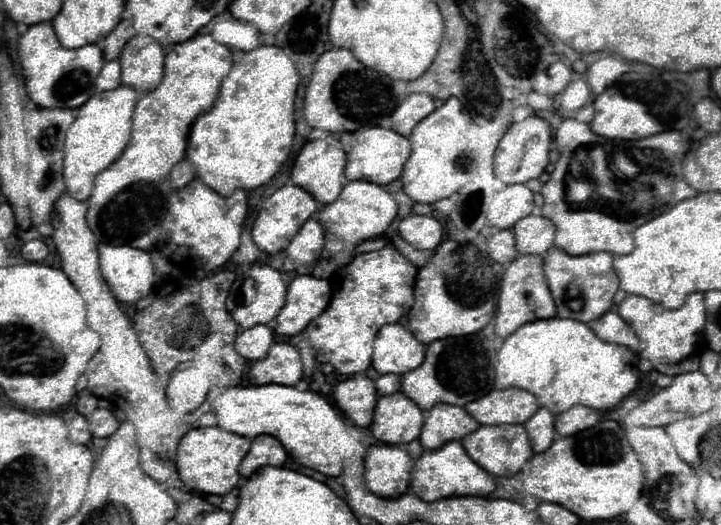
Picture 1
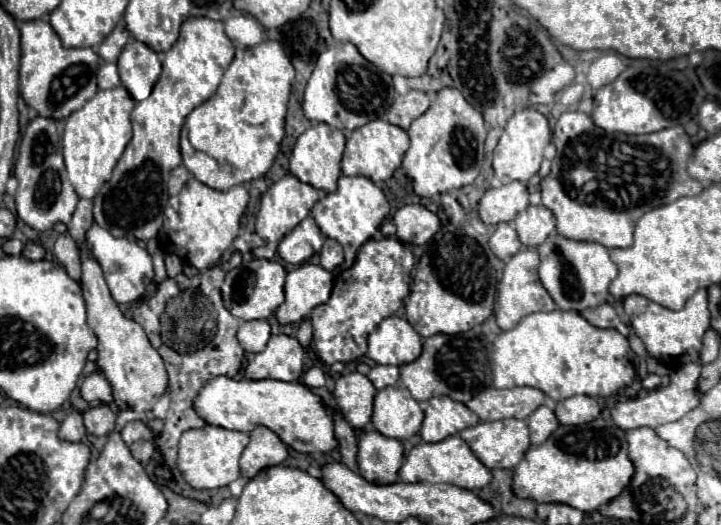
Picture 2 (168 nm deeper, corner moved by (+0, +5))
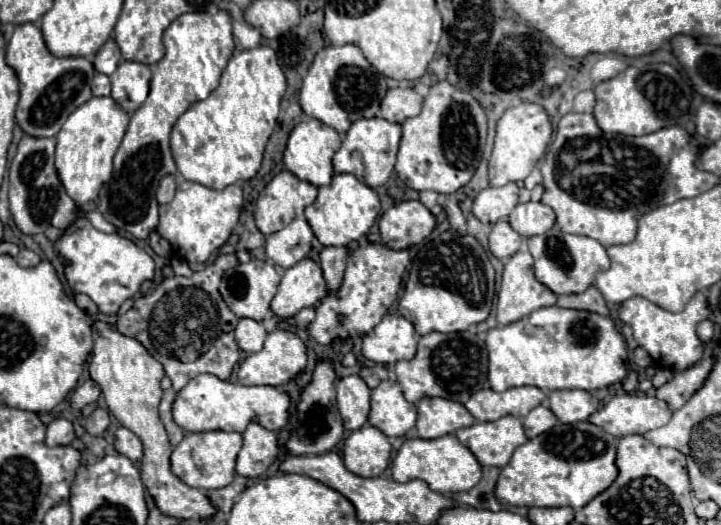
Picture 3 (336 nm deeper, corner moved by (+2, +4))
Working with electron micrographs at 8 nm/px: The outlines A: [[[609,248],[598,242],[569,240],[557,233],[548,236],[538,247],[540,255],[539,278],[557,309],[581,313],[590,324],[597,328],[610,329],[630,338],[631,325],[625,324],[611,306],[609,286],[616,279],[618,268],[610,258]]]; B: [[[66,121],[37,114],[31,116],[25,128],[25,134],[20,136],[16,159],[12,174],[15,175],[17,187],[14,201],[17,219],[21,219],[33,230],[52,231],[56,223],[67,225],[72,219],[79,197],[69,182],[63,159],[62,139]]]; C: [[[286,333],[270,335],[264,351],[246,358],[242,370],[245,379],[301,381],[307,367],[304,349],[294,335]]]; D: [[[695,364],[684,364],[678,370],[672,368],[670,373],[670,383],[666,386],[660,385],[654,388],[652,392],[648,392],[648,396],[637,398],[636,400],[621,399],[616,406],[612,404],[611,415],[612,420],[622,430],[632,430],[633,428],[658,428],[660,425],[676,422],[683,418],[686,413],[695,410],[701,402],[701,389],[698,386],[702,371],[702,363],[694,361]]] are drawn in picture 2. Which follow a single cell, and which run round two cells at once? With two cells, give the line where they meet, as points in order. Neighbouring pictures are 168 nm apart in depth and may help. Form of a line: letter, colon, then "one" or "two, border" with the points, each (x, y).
A: two, border (609, 302), (603, 303), (600, 306), (589, 307), (581, 313)
B: one
C: one
D: one

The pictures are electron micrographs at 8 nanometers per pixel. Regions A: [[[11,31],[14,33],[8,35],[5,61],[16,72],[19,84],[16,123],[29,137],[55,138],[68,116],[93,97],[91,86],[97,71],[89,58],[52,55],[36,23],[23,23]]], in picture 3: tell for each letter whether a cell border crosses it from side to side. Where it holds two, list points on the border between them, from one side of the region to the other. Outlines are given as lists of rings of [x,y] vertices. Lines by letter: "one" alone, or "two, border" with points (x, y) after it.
A: one

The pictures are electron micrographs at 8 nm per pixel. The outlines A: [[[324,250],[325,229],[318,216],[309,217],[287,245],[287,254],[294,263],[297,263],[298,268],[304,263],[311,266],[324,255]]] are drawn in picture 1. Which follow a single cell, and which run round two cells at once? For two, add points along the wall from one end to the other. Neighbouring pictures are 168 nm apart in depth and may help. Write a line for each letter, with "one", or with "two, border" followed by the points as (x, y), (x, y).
A: one

